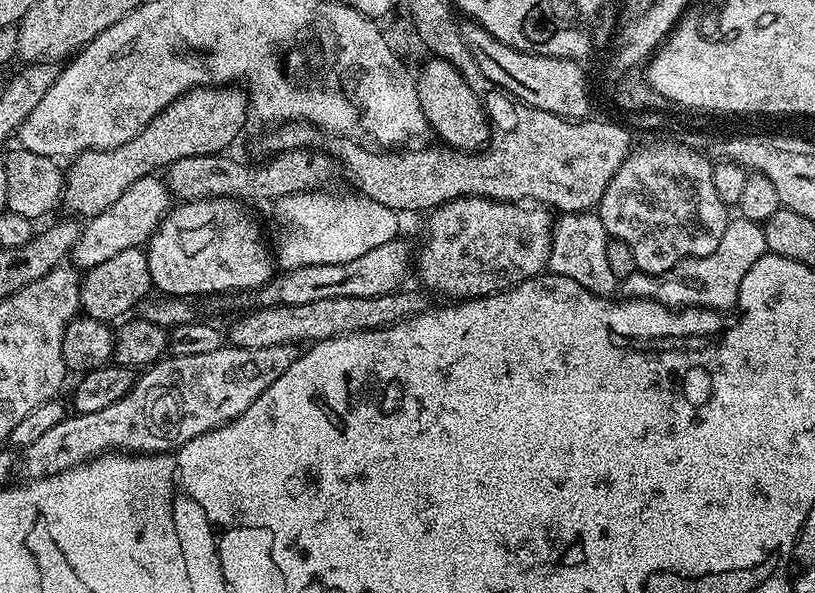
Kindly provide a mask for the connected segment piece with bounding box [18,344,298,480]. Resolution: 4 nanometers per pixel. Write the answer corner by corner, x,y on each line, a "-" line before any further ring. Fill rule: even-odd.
283,344
282,346
262,346
258,350
246,350
245,348
233,348
231,346
225,346
223,348
219,348
218,350
210,350
210,354
193,354
192,356
189,356
187,358
182,358
181,356
174,356
169,355
167,358
161,358
156,361
155,364
143,369
137,375
136,377
136,385
131,388
129,392
126,393
125,396
122,398
118,398
118,402
113,402
111,406
105,406
103,410
94,410
94,414
82,414
81,412
77,412
75,414
68,414
65,415
65,418
62,422
58,422
58,426
53,426
52,429
50,429
47,434
41,434
38,439
35,440
35,442
30,442
30,446
26,446
22,450
22,455
19,457
18,460
18,468
19,471
22,473
25,472
25,477
27,477
28,480
41,480
42,478
46,478
47,476
53,476
54,474
60,474
62,470
70,470
74,466
78,466
79,464
84,464
88,460
93,460
95,456
103,456
105,454
112,454
115,453
117,450
123,450
125,453
128,454
172,454
175,453
176,449
181,448
186,442
190,442
194,438
198,438
202,434
206,434
210,430
214,430
215,428
220,428
223,426
223,424
229,424
231,420
237,420
241,414
245,412
246,409
250,407
250,405
256,401
258,398
258,394
262,394
262,390
266,390
270,386
274,386
274,382
278,382
278,378
282,378
282,374
286,374
286,370
289,368
289,366
292,365
293,362
295,362
297,358
298,352
293,345
290,344

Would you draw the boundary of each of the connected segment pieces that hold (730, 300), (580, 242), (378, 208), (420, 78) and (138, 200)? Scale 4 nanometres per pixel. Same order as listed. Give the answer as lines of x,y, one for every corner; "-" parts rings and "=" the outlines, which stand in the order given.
737,215
729,219
726,234
722,234
722,242
718,242
714,254
679,260
670,270
657,276
639,270
634,271
622,281
622,292
624,288
625,297
634,300
656,300
660,304
665,304
667,308
677,310
735,309
742,278
746,278
746,270
750,270
750,266
754,266
754,262
758,262
758,258
762,258
767,252
763,227
742,215
=
595,211
561,213
553,225
547,271
553,276
572,278
574,282
586,286
597,296
613,295
615,288
617,291
618,281
606,257
609,239
599,213
=
332,190
299,192
275,201
276,216
286,228
280,240
278,264
281,269
326,266
362,258
374,246
397,239
401,217
390,206
359,194
335,196
=
428,58
415,77
418,102
422,102
422,114
426,114
429,129
437,132
444,139
441,141
457,152
481,151
490,140
488,113
481,93
475,92
466,78
445,60
=
159,175
138,178
138,182
134,182
134,186
130,186
130,190
126,190
126,194
122,194
122,198
114,202
114,206
106,206
102,214
91,217
81,227
78,242
70,253
71,259
76,259
75,267
87,270
98,266
98,262
107,262
114,258
114,254
122,254
122,250
144,248
173,204
174,200
168,191
167,183

